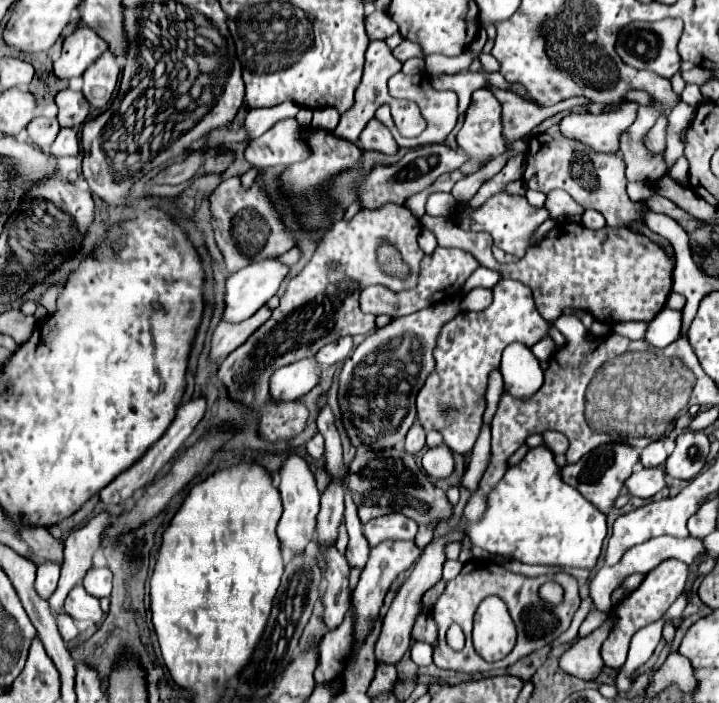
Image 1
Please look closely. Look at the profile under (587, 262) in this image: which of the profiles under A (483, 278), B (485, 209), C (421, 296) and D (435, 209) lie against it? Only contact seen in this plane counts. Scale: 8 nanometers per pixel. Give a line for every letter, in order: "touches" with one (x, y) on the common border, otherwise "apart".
A: touches (491, 269)
B: touches (472, 230)
C: touches (464, 251)
D: touches (436, 216)

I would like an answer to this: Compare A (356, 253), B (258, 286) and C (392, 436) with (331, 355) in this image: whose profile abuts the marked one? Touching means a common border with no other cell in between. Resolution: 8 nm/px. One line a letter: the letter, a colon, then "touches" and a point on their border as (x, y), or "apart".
A: touches (330, 342)
B: apart
C: touches (347, 356)

